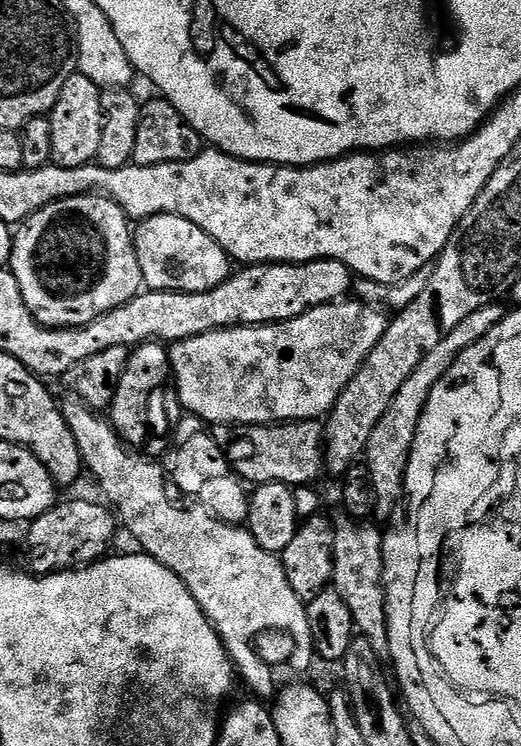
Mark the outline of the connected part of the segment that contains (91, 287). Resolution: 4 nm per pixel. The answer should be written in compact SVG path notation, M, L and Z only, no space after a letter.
M88 192L84 196L66 198L65 200L55 200L50 206L38 210L30 218L22 221L15 229L12 238L10 271L14 274L14 278L22 290L22 298L32 312L33 318L44 328L80 328L83 324L94 322L102 314L106 314L110 310L130 302L135 296L140 295L144 288L144 279L142 278L142 270L138 266L138 254L134 250L134 242L132 241L133 231L134 228L130 223L130 218L124 213L122 206L118 206L118 202L114 202L110 197L94 192Z

